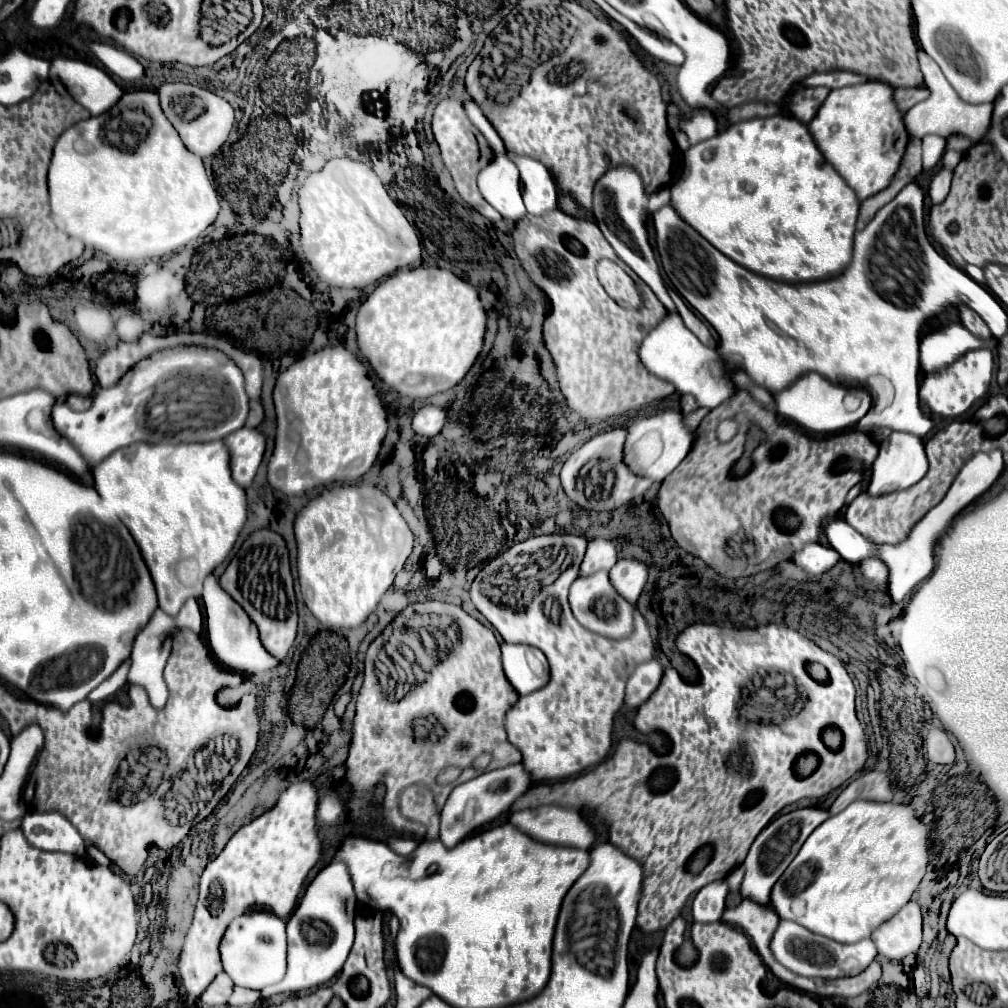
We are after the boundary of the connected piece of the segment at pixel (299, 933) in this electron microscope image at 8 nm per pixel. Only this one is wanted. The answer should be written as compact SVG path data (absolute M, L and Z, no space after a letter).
M335 862L327 864L307 886L297 910L287 922L287 938L289 938L289 952L287 952L287 974L281 984L267 988L261 994L261 1000L273 994L297 994L301 990L317 988L329 982L345 964L349 950L353 946L355 934L355 892L351 884L351 876L345 864Z

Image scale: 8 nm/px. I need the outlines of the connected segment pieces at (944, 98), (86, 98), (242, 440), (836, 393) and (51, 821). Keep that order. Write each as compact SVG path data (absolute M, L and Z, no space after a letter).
M919 50L919 64L921 64L921 72L925 76L925 86L931 90L931 96L905 112L907 132L915 138L923 138L927 134L939 134L943 138L947 138L951 134L965 134L965 136L969 136L971 140L977 142L989 128L993 106L991 104L971 106L969 102L961 102L959 94L955 94L953 86L947 82L947 78L939 70L939 66L923 50Z
M55 58L51 62L51 76L59 78L75 102L87 108L91 116L105 114L125 94L107 72L83 60Z
M241 428L223 438L223 444L229 448L231 476L239 486L249 486L265 450L263 434L255 428Z
M807 374L803 378L799 378L791 388L775 394L775 402L777 402L779 414L783 414L785 418L797 422L799 426L803 426L807 430L813 430L819 434L829 434L829 432L853 428L867 414L867 410L871 406L871 396L863 388L847 390L843 386L835 386L835 384L827 382L819 374Z
M29 812L21 822L21 830L27 842L39 850L55 850L75 856L87 852L77 828L59 812Z

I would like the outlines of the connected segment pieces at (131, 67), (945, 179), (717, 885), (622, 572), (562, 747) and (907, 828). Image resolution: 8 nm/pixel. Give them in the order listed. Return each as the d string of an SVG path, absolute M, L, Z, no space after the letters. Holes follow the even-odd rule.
M91 42L91 50L115 76L123 80L139 80L143 76L141 62L135 56L127 54L125 50L119 50L103 42Z
M943 166L935 174L935 178L931 180L931 186L929 186L929 196L931 196L933 204L939 204L939 202L943 202L943 198L947 198L951 178L953 178L953 168L949 168L949 166Z
M727 880L711 882L709 886L701 888L693 900L693 918L695 922L719 922L725 912L725 902L729 896Z
M619 560L609 572L611 584L617 594L627 598L627 602L637 602L645 582L647 582L647 566L637 560Z
M573 534L529 538L493 558L491 564L477 574L469 590L475 608L493 624L507 644L535 646L549 660L549 684L525 696L525 700L517 700L505 717L509 742L521 752L527 772L539 782L545 778L559 780L577 776L603 762L611 748L613 718L623 704L625 684L637 664L651 660L655 650L639 608L635 608L633 614L633 632L621 640L599 636L573 618L567 604L567 592L577 578L585 546L587 540ZM545 546L549 548L549 552L543 554L545 564L535 570L533 552ZM559 552L563 552L563 556ZM541 572L545 572L545 578L539 576Z
M857 800L843 812L825 820L807 838L795 860L775 882L771 890L771 906L779 918L797 922L813 934L823 934L825 938L843 944L855 944L863 938L869 938L879 924L887 922L909 902L911 894L925 876L927 862L927 826L915 818L911 806Z

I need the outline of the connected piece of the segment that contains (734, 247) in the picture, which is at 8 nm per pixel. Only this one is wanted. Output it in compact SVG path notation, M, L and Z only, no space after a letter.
M769 116L769 118L753 118L753 120L743 120L737 124L727 126L721 130L717 136L703 140L695 146L689 146L683 153L683 164L681 177L671 186L671 206L675 206L675 212L687 222L695 232L699 232L707 242L711 242L719 252L723 252L727 258L737 262L739 266L745 266L747 270L767 276L779 282L787 284L801 284L801 282L815 282L815 280L825 280L831 276L841 274L847 264L851 262L851 252L853 252L853 232L855 232L855 220L859 214L859 200L855 192L845 184L845 180L833 170L833 166L821 156L817 150L815 142L811 140L811 134L803 122L799 122L793 116Z

